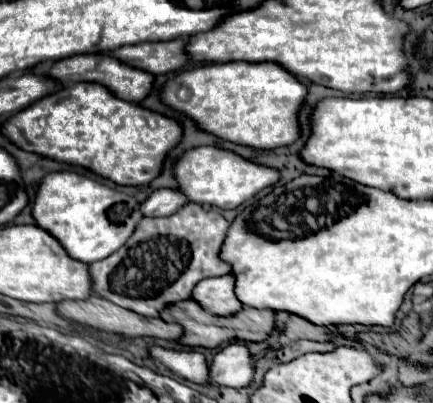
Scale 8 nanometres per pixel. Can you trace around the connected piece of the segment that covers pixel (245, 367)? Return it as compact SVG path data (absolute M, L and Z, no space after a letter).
M244 343L224 347L212 361L210 377L222 387L246 387L254 379L252 353Z

